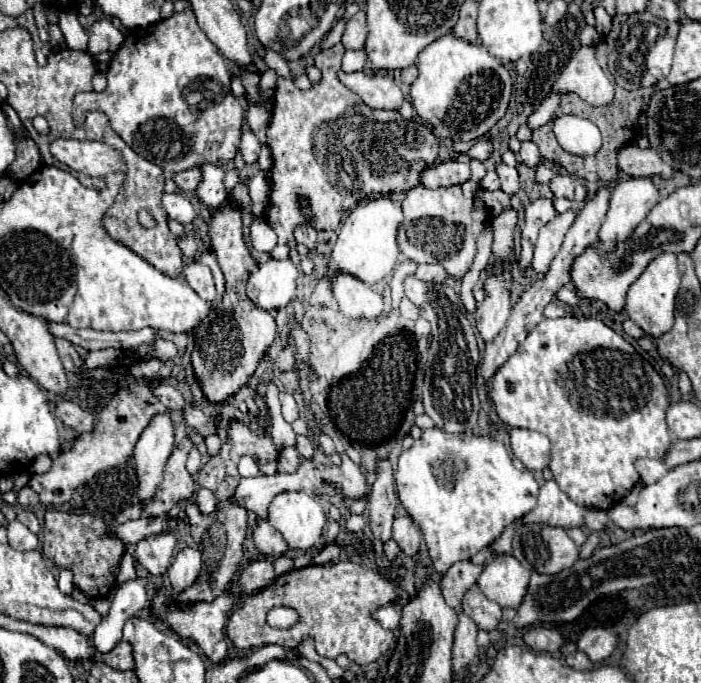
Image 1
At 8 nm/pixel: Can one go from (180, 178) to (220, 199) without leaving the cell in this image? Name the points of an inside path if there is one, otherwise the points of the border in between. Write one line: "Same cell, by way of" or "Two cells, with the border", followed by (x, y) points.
Two cells, with the border (195, 192), (198, 188), (198, 185), (202, 182), (203, 179), (201, 167)

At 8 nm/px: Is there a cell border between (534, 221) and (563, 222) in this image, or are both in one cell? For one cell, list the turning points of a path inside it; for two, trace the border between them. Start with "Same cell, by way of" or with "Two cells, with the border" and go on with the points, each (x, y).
Two cells, with the border (531, 267), (540, 229), (546, 223), (555, 219), (557, 214)

